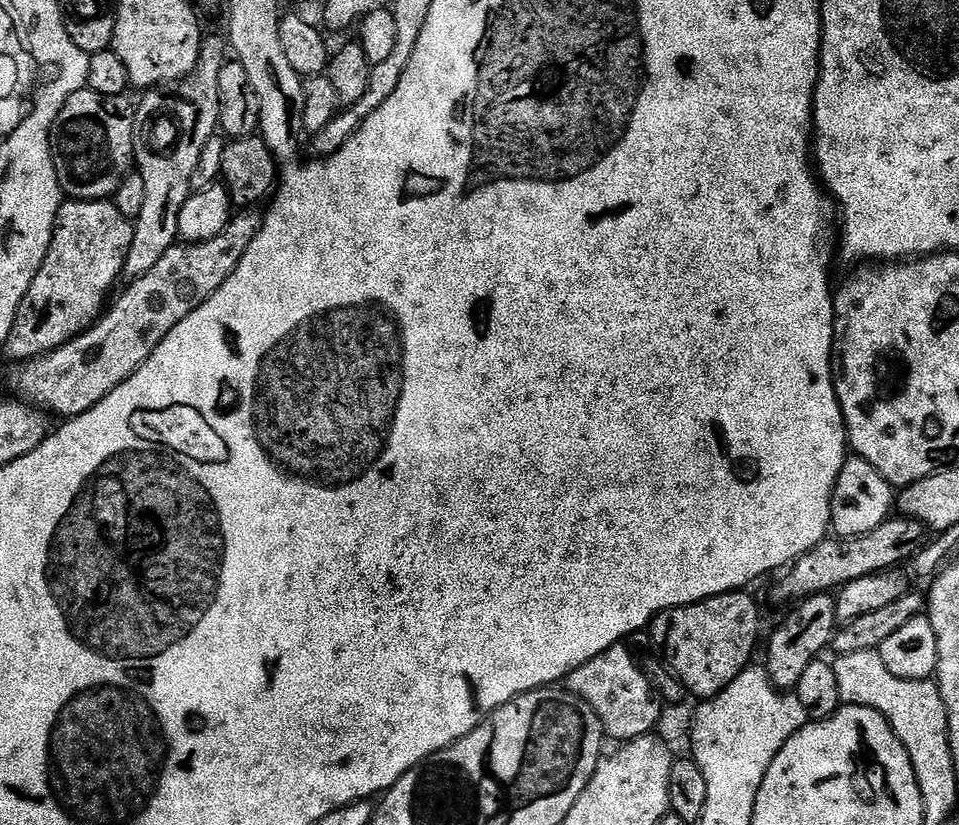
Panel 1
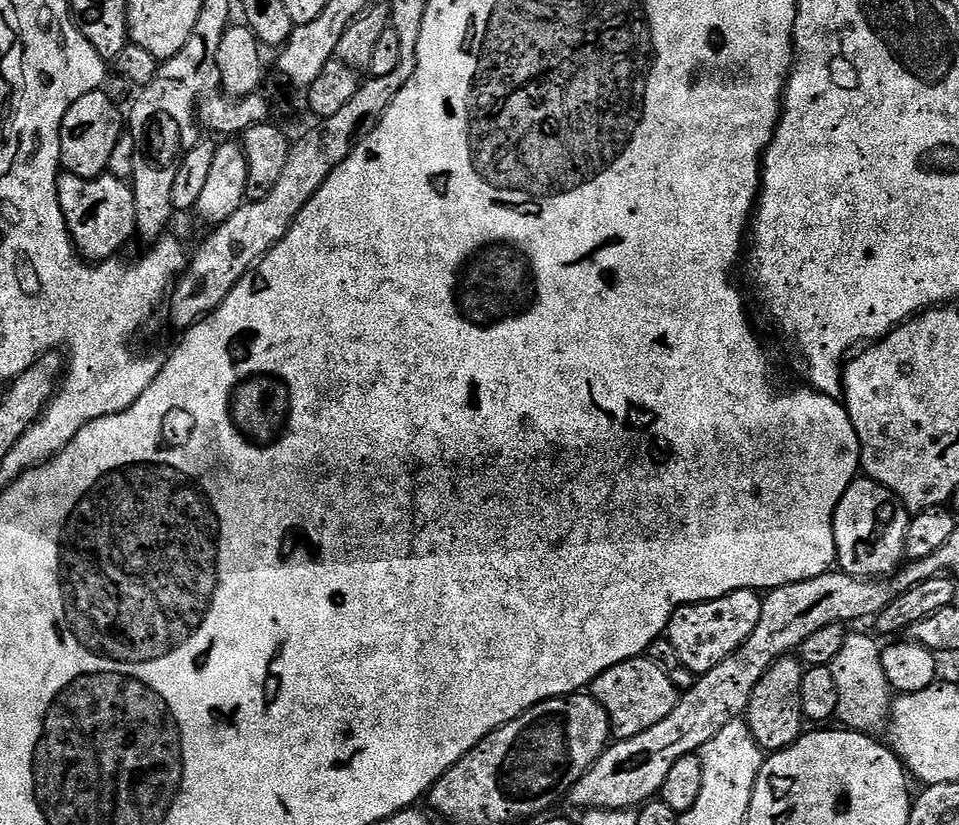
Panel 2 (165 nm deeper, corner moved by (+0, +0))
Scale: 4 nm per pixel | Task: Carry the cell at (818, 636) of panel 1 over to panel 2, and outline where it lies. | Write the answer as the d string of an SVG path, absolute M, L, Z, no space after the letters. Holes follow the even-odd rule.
M795 655L781 656L772 663L770 670L766 670L766 674L762 674L758 686L754 686L754 694L750 694L746 713L748 729L754 742L758 742L766 754L789 748L805 731L806 721L802 710L802 678L805 671L805 665Z

